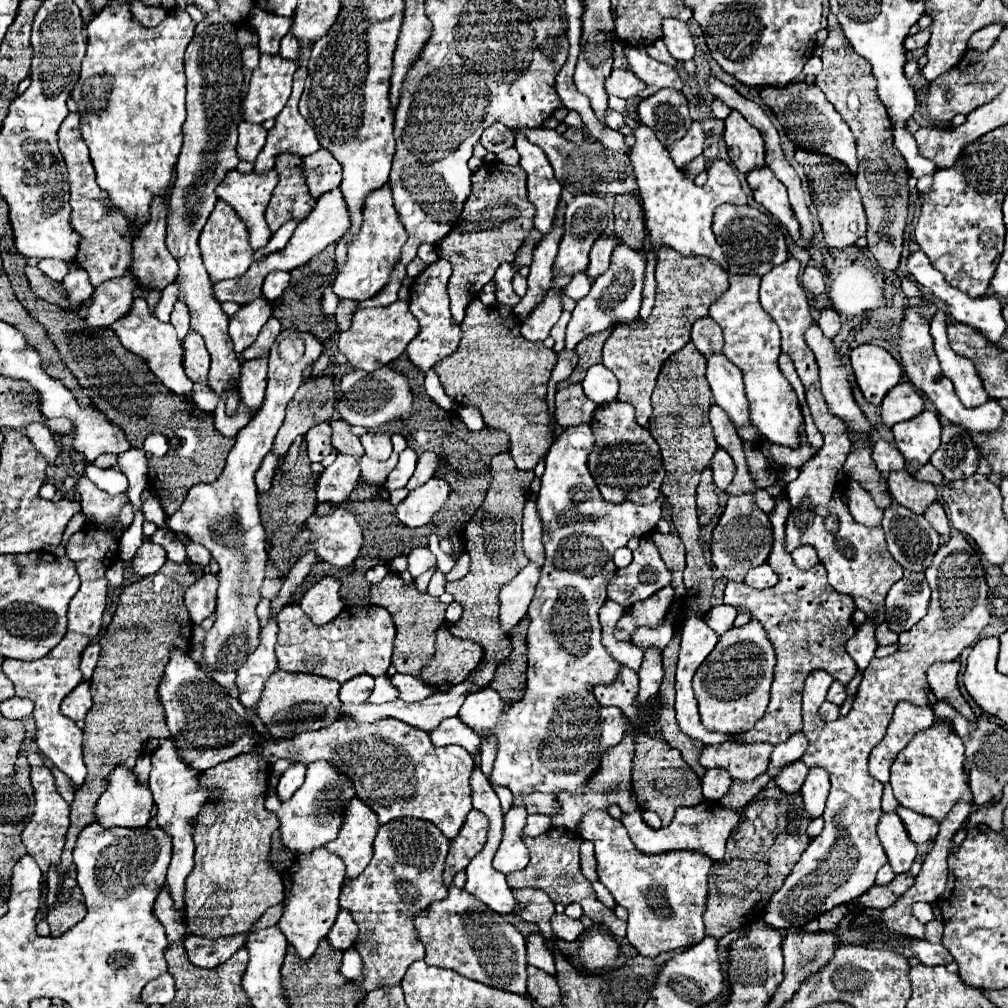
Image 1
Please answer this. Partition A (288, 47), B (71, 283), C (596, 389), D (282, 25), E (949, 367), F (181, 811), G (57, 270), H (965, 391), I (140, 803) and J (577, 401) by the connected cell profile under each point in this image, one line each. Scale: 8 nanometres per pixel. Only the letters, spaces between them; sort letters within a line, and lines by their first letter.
A
B
C
D
E H
F
G
I
J

